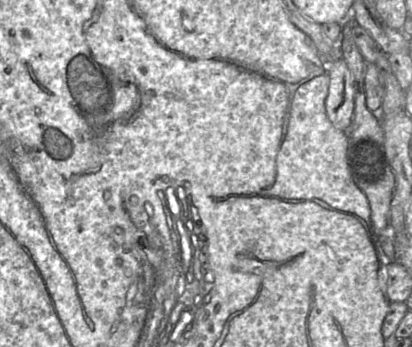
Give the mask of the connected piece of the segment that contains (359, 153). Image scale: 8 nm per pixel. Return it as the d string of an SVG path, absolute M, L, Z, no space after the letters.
M354 23L342 25L340 50L341 59L345 61L350 72L354 107L350 126L343 131L347 136L347 159L356 185L365 194L370 206L370 218L374 233L385 234L390 231L390 203L395 186L394 171L387 159L384 131L380 119L368 110L364 88L364 59L351 36Z

